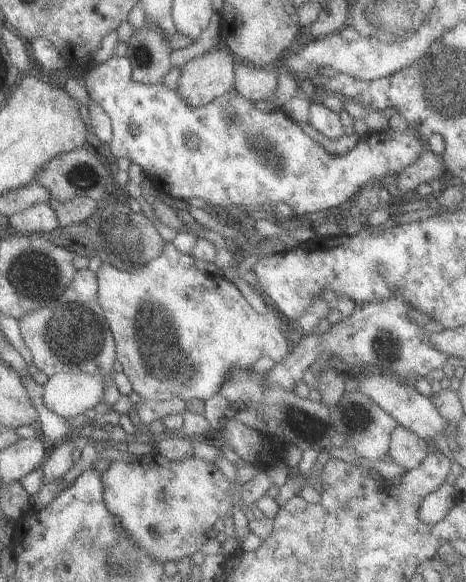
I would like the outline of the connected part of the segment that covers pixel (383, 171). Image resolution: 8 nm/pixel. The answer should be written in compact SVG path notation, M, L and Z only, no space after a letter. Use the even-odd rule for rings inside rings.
M112 56L102 63L94 63L79 77L86 85L84 91L88 100L100 104L110 117L113 130L106 145L107 157L112 160L126 157L137 163L155 190L168 193L172 198L178 197L176 199L202 197L220 207L240 205L242 212L259 207L270 209L282 202L293 209L296 219L332 207L346 206L350 209L351 200L359 189L366 184L382 183L385 176L400 175L402 169L418 161L418 157L429 150L427 141L422 140L416 131L388 129L359 137L358 145L346 155L332 155L302 131L298 122L284 111L262 110L236 90L219 95L206 105L194 107L186 105L176 90L162 85L161 81L154 85L134 81L130 76L128 56ZM190 137L198 139L196 149L186 145Z

